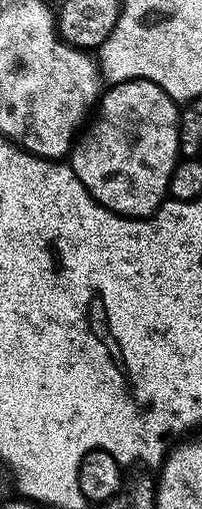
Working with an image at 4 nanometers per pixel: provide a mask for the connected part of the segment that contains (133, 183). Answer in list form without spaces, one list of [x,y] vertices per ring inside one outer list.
[[[117,81],[103,90],[95,113],[97,121],[89,124],[72,146],[74,175],[111,213],[137,219],[152,216],[166,200],[168,180],[181,156],[177,102],[154,82]]]

